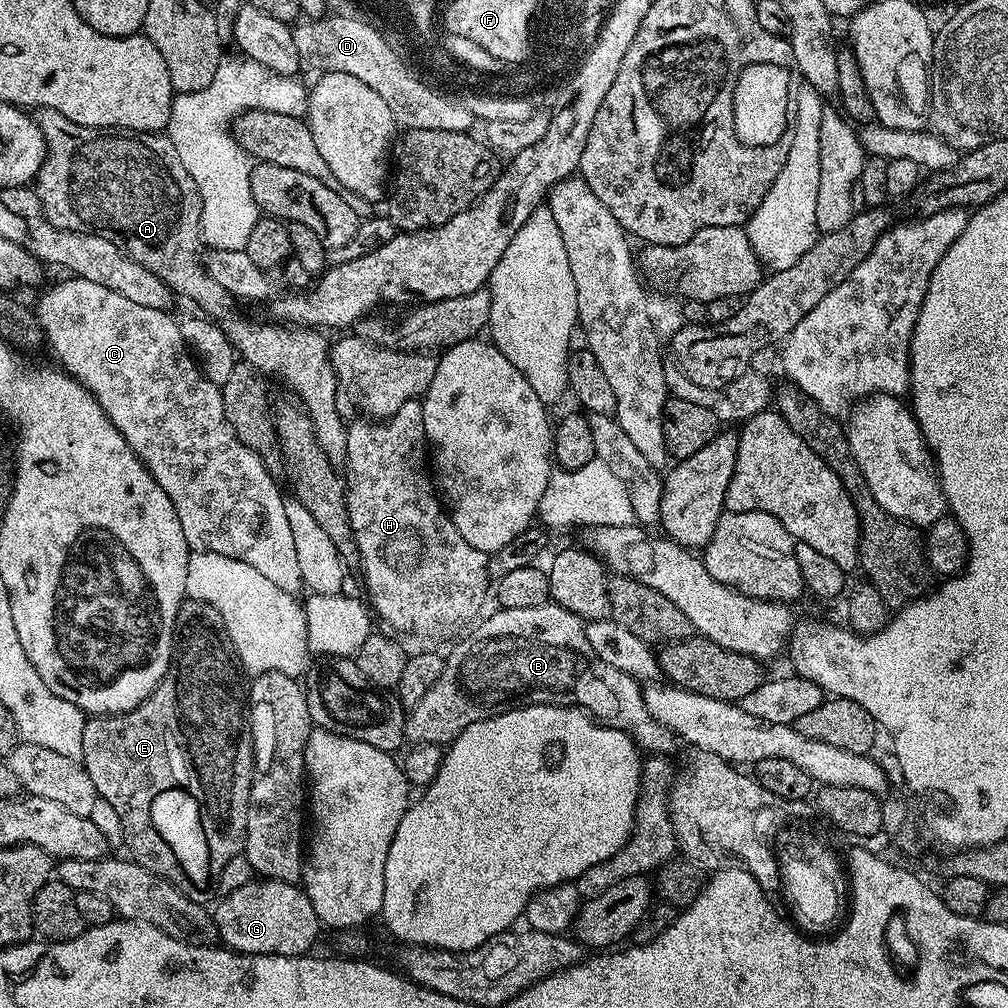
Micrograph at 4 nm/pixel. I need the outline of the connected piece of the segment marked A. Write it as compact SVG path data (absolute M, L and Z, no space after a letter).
M53 108L39 109L34 119L48 143L44 164L34 181L43 219L56 228L65 228L71 232L93 232L110 238L110 242L114 242L139 264L158 274L158 278L169 284L177 297L185 296L186 299L193 300L201 308L197 309L205 317L215 320L228 335L239 359L243 363L245 360L248 368L257 368L268 378L277 376L288 387L285 389L307 408L318 446L322 446L328 461L337 466L343 465L348 459L349 425L344 424L345 417L336 403L336 371L332 365L330 340L324 337L327 335L323 331L314 328L281 326L276 322L259 324L256 320L247 320L236 313L237 298L218 286L218 282L214 282L204 266L200 234L200 191L195 178L188 173L186 166L182 166L182 158L178 158L178 150L174 150L174 142L170 142L168 135L80 126Z

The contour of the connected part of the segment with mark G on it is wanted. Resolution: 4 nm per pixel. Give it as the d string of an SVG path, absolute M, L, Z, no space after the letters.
M263 878L253 879L252 882L247 883L246 886L242 886L241 889L234 890L232 892L225 893L220 899L222 899L217 908L213 911L213 921L217 932L217 935L221 936L221 943L228 947L231 951L240 953L241 955L272 955L272 956L302 956L307 955L313 948L311 948L318 936L318 930L321 931L322 925L314 913L313 903L310 902L309 896L305 894L303 887L296 884L284 883L281 880L266 880Z

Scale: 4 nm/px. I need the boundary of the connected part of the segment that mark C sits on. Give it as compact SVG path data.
M79 278L64 279L68 280L46 289L44 297L40 300L38 317L43 328L43 339L46 341L47 347L50 346L56 351L56 356L60 359L59 367L69 376L73 376L75 380L86 385L96 395L96 401L100 403L102 410L110 418L110 422L114 422L114 426L126 438L126 442L132 447L137 458L150 470L150 474L158 482L158 486L162 486L162 490L166 490L170 502L174 502L178 522L182 522L182 534L186 534L189 549L193 552L213 552L222 554L226 558L241 560L254 566L254 570L258 570L258 574L270 578L270 582L274 582L274 586L293 594L299 593L298 590L303 589L305 585L301 567L298 566L297 551L294 548L294 537L290 532L289 519L286 518L285 493L280 493L279 486L272 481L275 480L273 473L269 472L260 456L254 450L247 448L234 434L224 413L220 385L210 382L204 377L199 363L194 359L188 345L184 343L184 335L180 333L177 317L174 318L172 314L162 310L154 310L150 306L138 306L138 302L130 302L130 298L122 298L122 294L118 294L98 282L88 282Z

